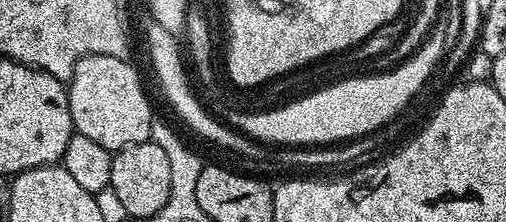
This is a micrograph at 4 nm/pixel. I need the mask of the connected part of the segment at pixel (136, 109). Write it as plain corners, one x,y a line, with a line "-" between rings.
112,55
81,57
68,82
70,114
76,132
88,135
88,139
111,151
151,140
150,129
156,120
142,86
142,77
130,63

